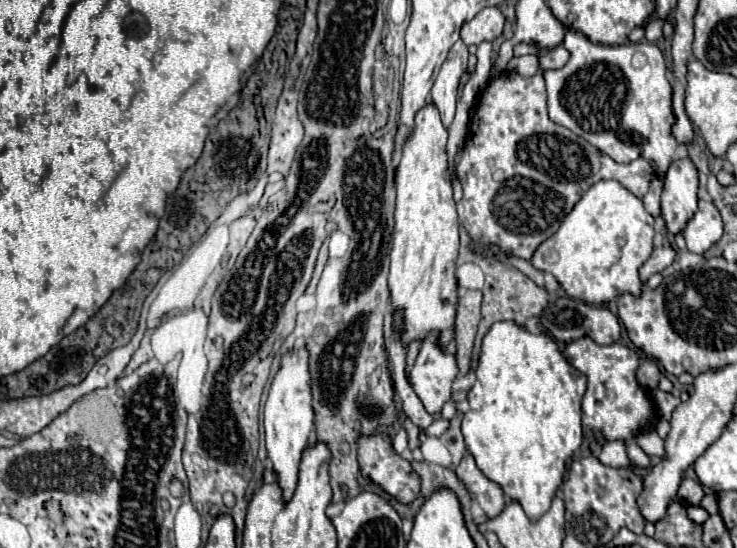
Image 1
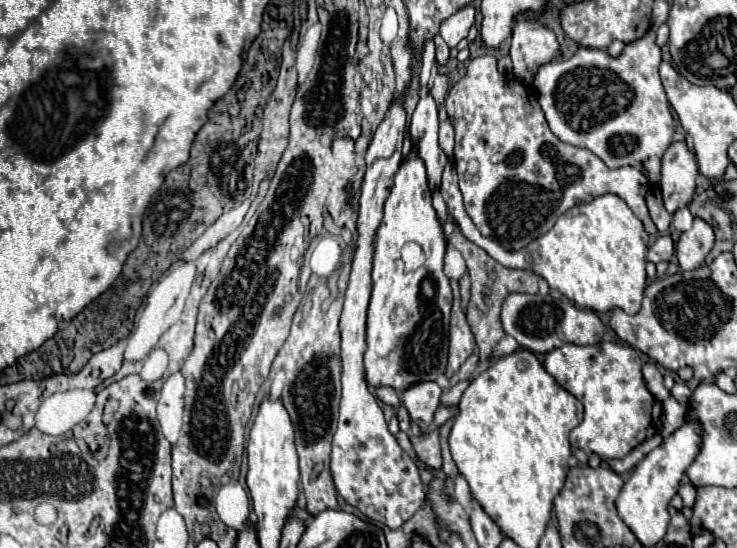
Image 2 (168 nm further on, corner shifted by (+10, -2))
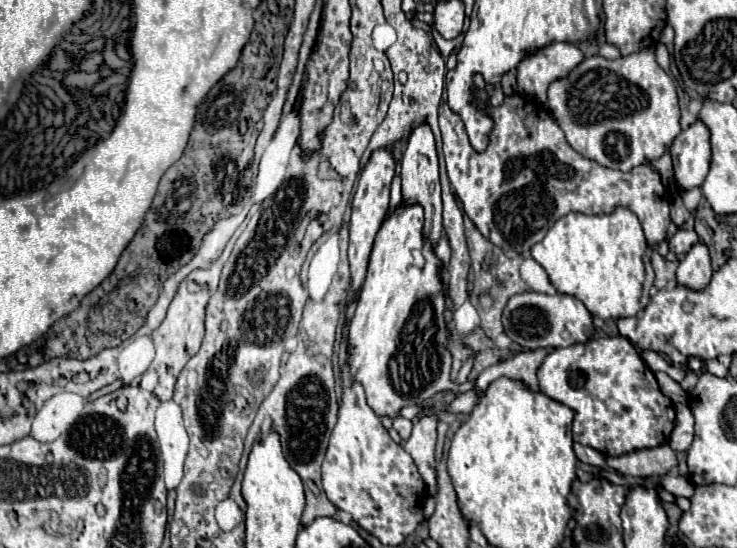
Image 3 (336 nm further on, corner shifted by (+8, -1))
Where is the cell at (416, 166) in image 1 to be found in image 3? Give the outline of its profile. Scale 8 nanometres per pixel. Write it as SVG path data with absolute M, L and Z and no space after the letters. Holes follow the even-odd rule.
M398 206L396 212L384 220L376 234L374 250L370 254L370 266L362 294L358 300L356 314L350 322L348 336L348 366L354 382L362 384L366 392L368 406L382 418L394 418L404 406L422 404L438 392L454 390L450 382L452 356L446 346L446 322L444 322L444 292L442 280L438 276L440 262L430 248L430 242L422 236L424 212L420 206ZM420 250L424 256L424 266L418 268L412 262L412 252Z

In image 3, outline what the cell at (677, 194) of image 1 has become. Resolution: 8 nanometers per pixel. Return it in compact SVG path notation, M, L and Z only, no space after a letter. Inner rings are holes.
M702 120L682 130L670 148L676 182L684 192L704 182L710 170L710 130Z

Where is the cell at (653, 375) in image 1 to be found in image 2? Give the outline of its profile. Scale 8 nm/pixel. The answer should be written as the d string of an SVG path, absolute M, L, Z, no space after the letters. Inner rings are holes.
M644 363L642 365L642 375L644 375L644 381L646 381L646 387L648 391L658 399L658 401L664 401L670 393L666 391L666 387L662 385L662 375L658 371L658 367L654 363Z

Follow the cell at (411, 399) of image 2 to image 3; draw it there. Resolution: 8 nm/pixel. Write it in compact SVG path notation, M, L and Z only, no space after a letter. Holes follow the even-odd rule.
M424 414L414 424L412 436L408 442L402 442L404 450L414 458L418 472L426 484L428 496L436 496L438 482L436 482L436 462L434 462L434 446L436 446L436 416Z

